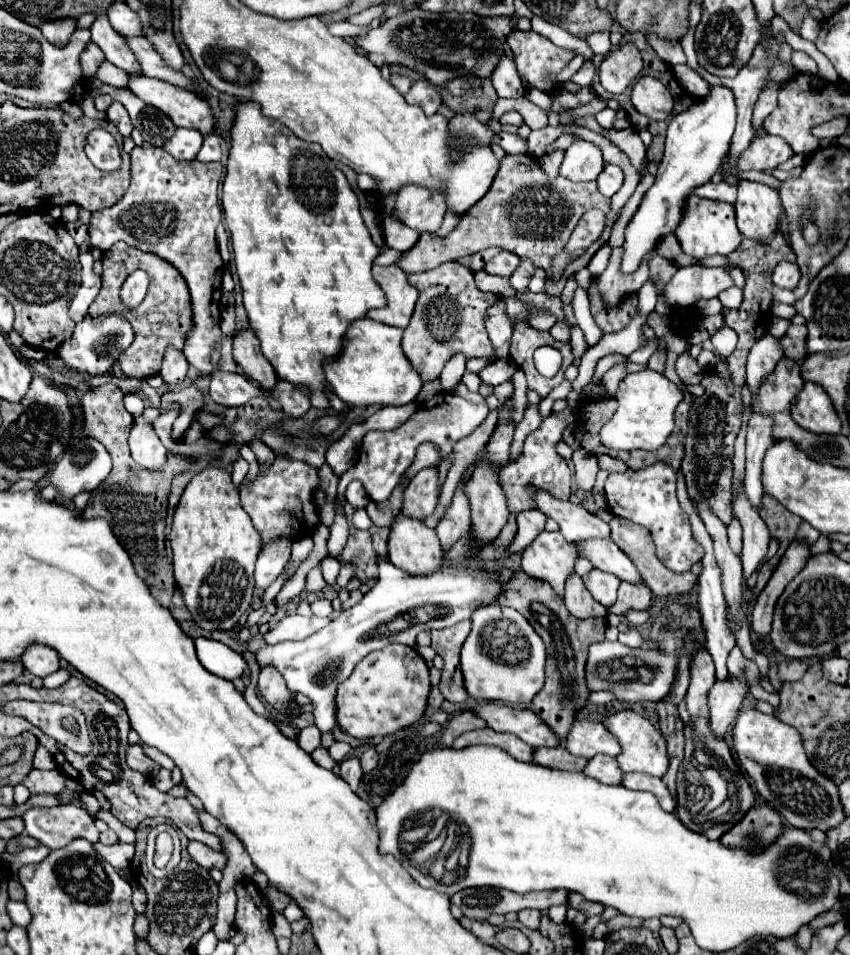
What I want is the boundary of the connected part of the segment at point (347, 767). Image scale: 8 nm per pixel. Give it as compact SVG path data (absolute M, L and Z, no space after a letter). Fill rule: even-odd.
M349 757L345 761L341 761L341 777L349 783L349 787L353 791L357 791L357 785L361 781L361 763L359 763L359 757Z

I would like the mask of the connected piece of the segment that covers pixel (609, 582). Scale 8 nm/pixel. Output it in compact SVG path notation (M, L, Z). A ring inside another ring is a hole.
M591 569L587 575L583 575L583 583L591 591L591 595L605 607L611 607L617 601L617 589L621 583L617 577L599 569Z

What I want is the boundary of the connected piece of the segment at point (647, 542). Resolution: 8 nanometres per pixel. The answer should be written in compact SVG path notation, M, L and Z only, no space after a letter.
M613 517L609 521L609 527L611 527L611 539L619 545L619 549L633 561L633 565L639 569L641 577L647 581L647 585L651 587L651 591L655 595L685 595L693 589L695 581L697 581L697 575L693 575L691 571L685 571L685 573L675 573L675 571L669 571L655 555L655 547L653 547L653 539L649 535L649 531L641 525L635 525L635 523L629 523L627 519L621 519L621 517Z

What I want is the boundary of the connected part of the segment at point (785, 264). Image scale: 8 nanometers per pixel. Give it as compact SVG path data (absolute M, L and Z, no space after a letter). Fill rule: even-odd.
M781 261L775 269L773 269L773 283L779 285L779 287L787 287L787 289L793 289L797 285L797 279L799 279L801 271L797 267L797 263L789 263L789 261Z

